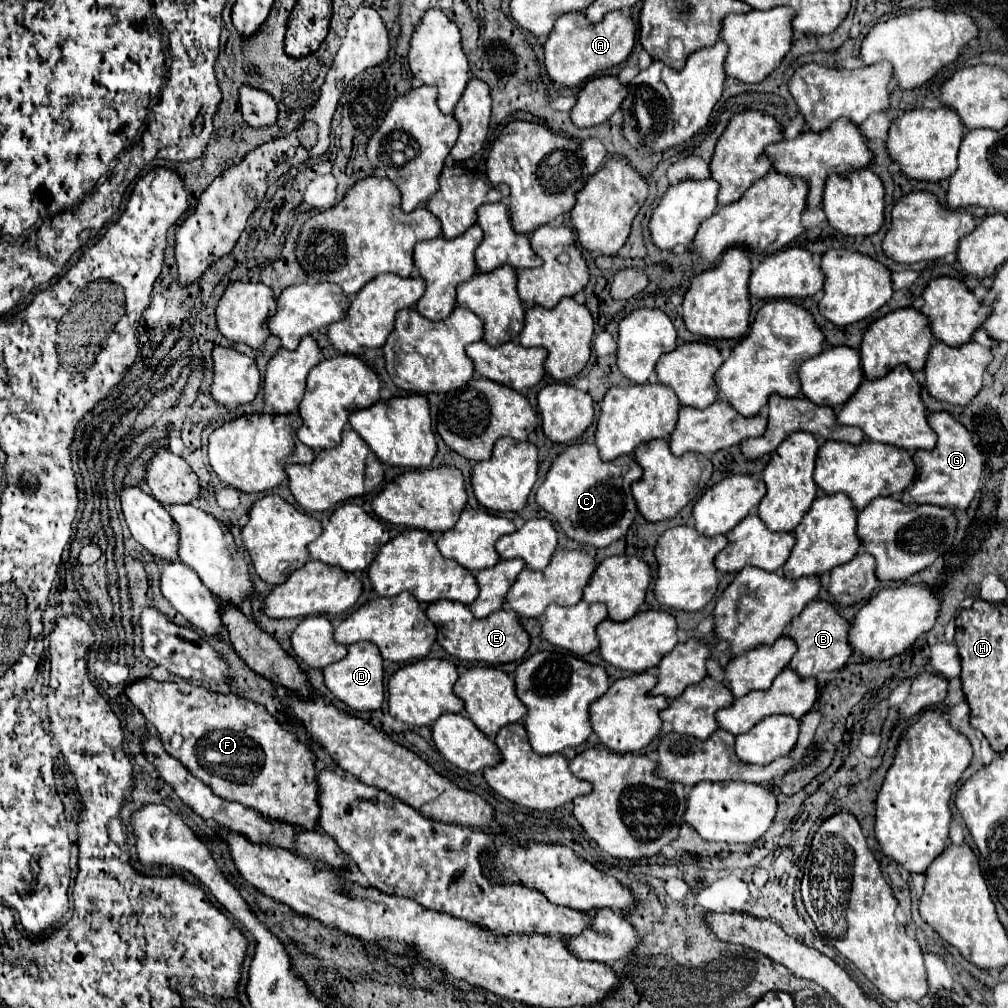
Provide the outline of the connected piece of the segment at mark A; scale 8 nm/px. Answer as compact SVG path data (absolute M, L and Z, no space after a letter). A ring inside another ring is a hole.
M582 12L562 14L544 44L544 66L548 78L560 86L574 88L588 78L624 62L634 48L634 20L626 12L610 12L600 24L590 24Z

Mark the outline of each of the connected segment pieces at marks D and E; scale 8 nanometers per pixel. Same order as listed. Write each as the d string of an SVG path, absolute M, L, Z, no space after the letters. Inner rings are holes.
M356 642L348 646L348 656L322 670L326 688L352 710L378 710L384 700L384 670L382 656L372 642Z
M436 600L426 608L426 616L432 622L440 622L438 628L438 644L450 654L460 660L476 660L476 662L488 662L488 664L506 664L520 660L524 652L530 646L530 638L524 632L524 628L518 622L518 616L510 610L498 610L492 612L488 618L474 618L470 608L452 602L452 600Z

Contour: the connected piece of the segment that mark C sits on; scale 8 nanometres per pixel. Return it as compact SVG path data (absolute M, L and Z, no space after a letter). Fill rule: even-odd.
M572 444L552 462L544 484L536 492L536 502L556 518L570 540L594 548L606 548L626 534L638 512L630 486L640 476L642 470L632 456L602 462L594 444Z

